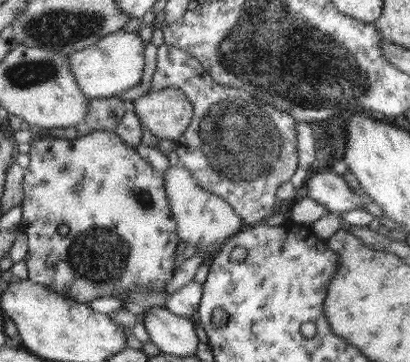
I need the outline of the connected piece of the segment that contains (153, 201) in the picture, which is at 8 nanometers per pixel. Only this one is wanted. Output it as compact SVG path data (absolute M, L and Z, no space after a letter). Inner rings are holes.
M95 129L95 131L87 132L83 137L77 138L53 138L53 137L37 137L30 144L29 155L31 162L27 167L22 184L23 199L22 219L20 223L21 233L25 235L28 252L25 263L28 269L28 280L39 285L48 287L54 293L72 298L81 304L89 304L91 301L99 297L115 297L120 298L125 289L136 287L140 289L148 289L149 292L163 292L167 281L173 279L173 273L177 271L175 268L175 251L177 245L181 243L179 240L176 220L171 217L171 208L166 190L164 189L164 175L158 172L149 163L145 162L137 153L136 148L131 145L125 145L121 141L121 137L115 131L105 131ZM61 224L69 227L69 234L61 236L57 229Z

